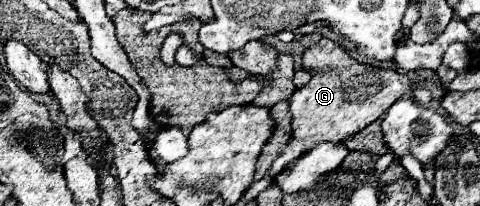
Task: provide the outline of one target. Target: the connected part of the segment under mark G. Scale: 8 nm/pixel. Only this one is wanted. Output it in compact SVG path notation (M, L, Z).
M320 39L316 45L312 45L304 53L302 61L312 79L304 87L296 89L290 99L292 139L268 169L266 175L270 177L282 173L292 159L300 157L320 141L342 143L344 137L350 137L356 131L364 129L368 123L376 121L392 105L392 101L420 87L420 83L416 83L410 75L356 61L354 57L350 57L350 51L346 47L330 39Z

